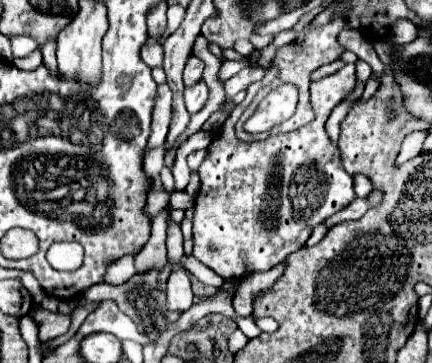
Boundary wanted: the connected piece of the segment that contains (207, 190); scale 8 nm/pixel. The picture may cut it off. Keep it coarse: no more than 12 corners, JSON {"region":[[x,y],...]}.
{"region":[[354,64],[312,82],[316,120],[264,142],[234,124],[200,164],[194,256],[264,272],[354,200],[324,124]]}

